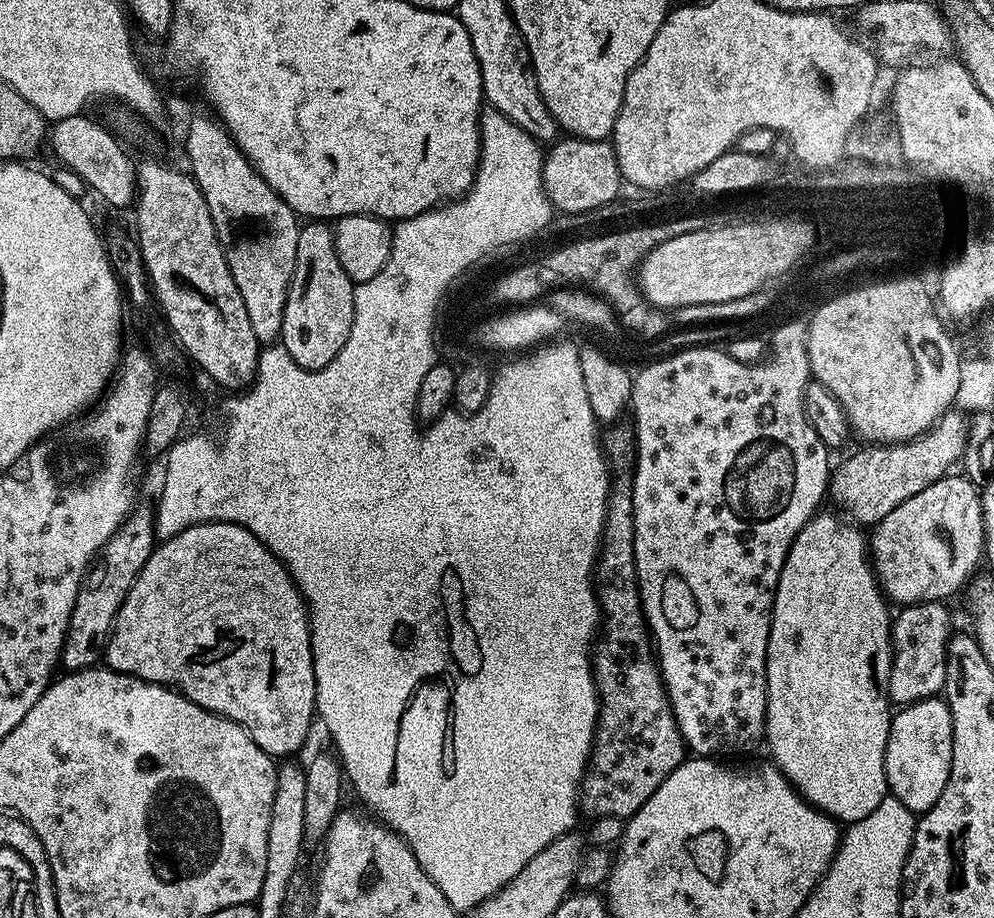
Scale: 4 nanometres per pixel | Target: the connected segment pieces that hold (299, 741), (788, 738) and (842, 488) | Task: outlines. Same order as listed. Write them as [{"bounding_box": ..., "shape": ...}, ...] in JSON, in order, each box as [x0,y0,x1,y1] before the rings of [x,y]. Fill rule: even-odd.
[{"bounding_box":[106,524,316,758],"shape":[[[195,524],[182,534],[162,540],[152,549],[146,566],[138,574],[134,586],[130,586],[124,605],[118,610],[116,623],[112,625],[112,634],[106,645],[106,664],[115,672],[124,672],[127,676],[136,676],[147,684],[163,684],[185,696],[190,702],[202,706],[219,716],[238,722],[262,746],[267,756],[273,758],[292,758],[296,751],[308,740],[308,731],[316,716],[316,683],[314,682],[314,662],[312,661],[312,643],[308,629],[308,605],[292,576],[283,562],[272,553],[250,530],[237,524]]]},{"bounding_box":[764,511,894,825],"shape":[[[821,511],[819,514],[812,517],[806,522],[806,526],[802,526],[802,530],[798,534],[798,538],[794,538],[794,542],[790,546],[790,550],[786,554],[786,562],[782,566],[782,574],[778,578],[778,586],[776,587],[776,596],[772,600],[772,625],[770,626],[770,638],[768,639],[768,653],[766,654],[766,718],[764,719],[764,740],[768,744],[768,752],[771,763],[779,768],[780,773],[792,783],[793,788],[800,793],[808,804],[812,804],[820,812],[825,812],[826,815],[832,817],[837,822],[843,822],[845,825],[853,824],[855,820],[866,818],[866,814],[870,814],[870,810],[878,807],[878,802],[882,802],[885,796],[889,795],[888,783],[886,782],[886,738],[890,734],[890,726],[892,725],[892,718],[894,715],[893,705],[888,698],[888,679],[890,678],[890,666],[892,665],[892,622],[894,619],[893,613],[888,613],[890,609],[889,601],[886,599],[879,580],[876,579],[876,574],[872,570],[872,562],[870,559],[870,544],[864,536],[859,527],[855,523],[849,522],[843,515],[835,514],[831,516],[830,513]]]},{"bounding_box":[827,410,968,526],"shape":[[[949,410],[920,436],[915,436],[912,440],[903,440],[900,444],[874,444],[860,446],[853,456],[848,456],[840,465],[835,465],[828,481],[827,495],[830,500],[837,504],[841,513],[847,514],[857,525],[875,526],[879,520],[886,518],[894,506],[902,506],[906,498],[914,498],[914,494],[919,494],[921,490],[926,490],[934,482],[938,482],[942,477],[949,475],[952,468],[961,463],[964,448],[968,444],[968,420],[957,410]]]}]

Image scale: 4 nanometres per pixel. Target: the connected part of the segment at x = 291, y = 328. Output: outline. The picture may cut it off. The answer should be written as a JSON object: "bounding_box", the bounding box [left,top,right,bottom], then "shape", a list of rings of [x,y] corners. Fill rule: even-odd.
{"bounding_box":[279,222,354,372],"shape":[[[308,222],[298,234],[298,254],[294,258],[294,274],[286,294],[286,310],[282,318],[279,343],[294,358],[299,368],[313,372],[326,366],[346,346],[354,318],[354,287],[351,278],[338,262],[334,250],[332,228],[324,222]]]}

